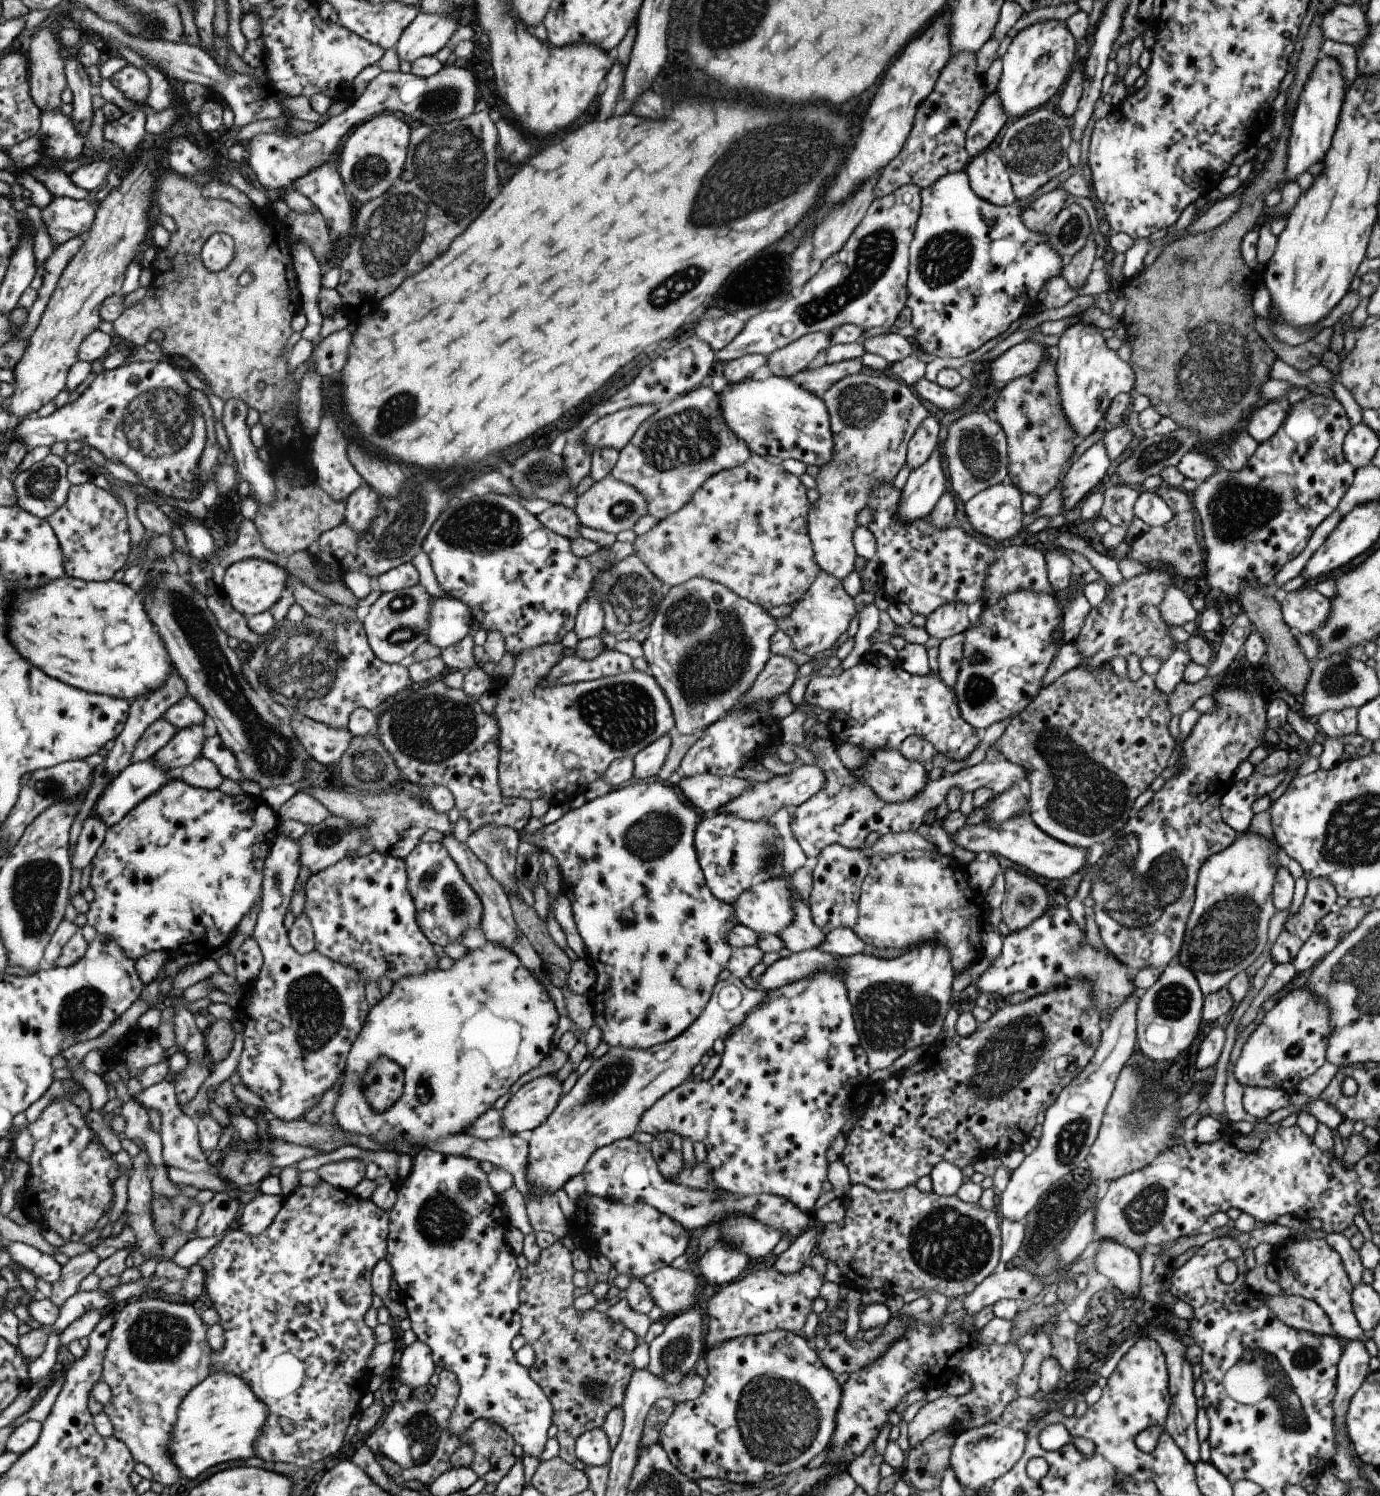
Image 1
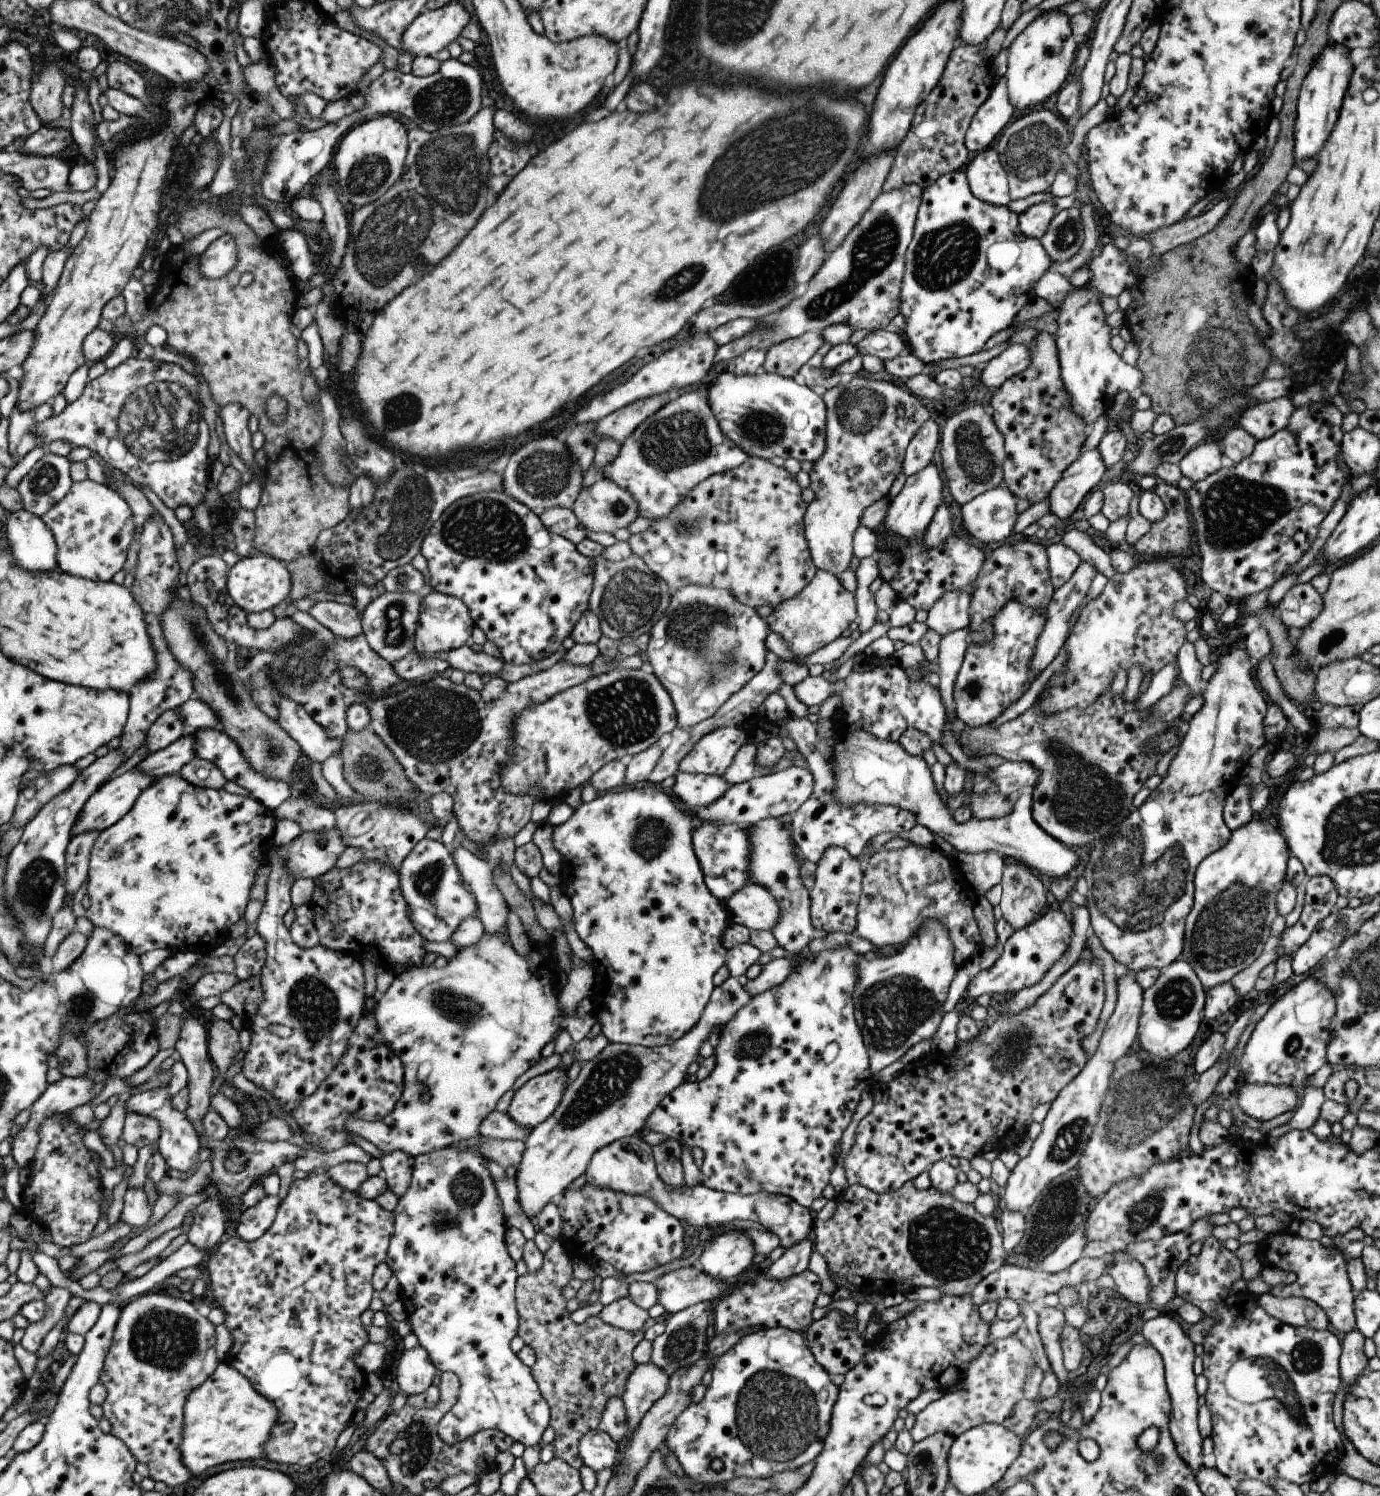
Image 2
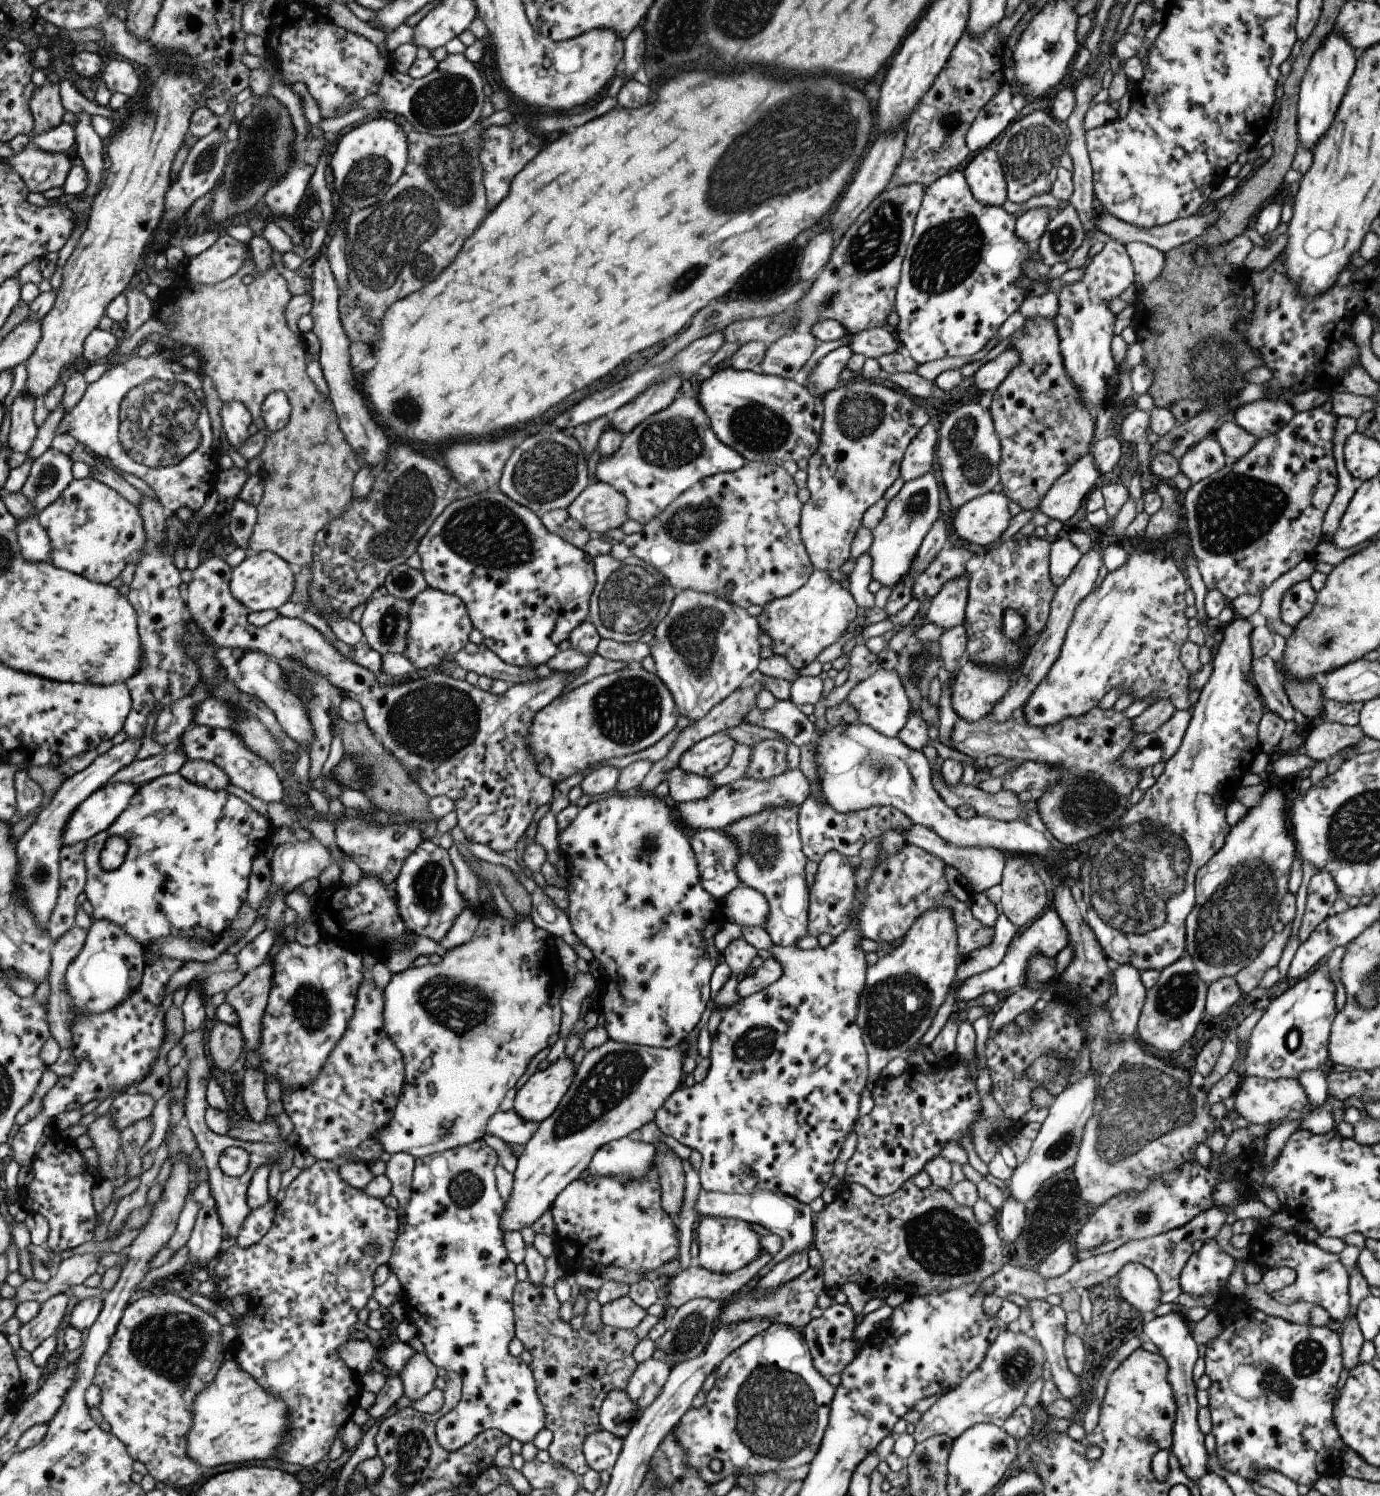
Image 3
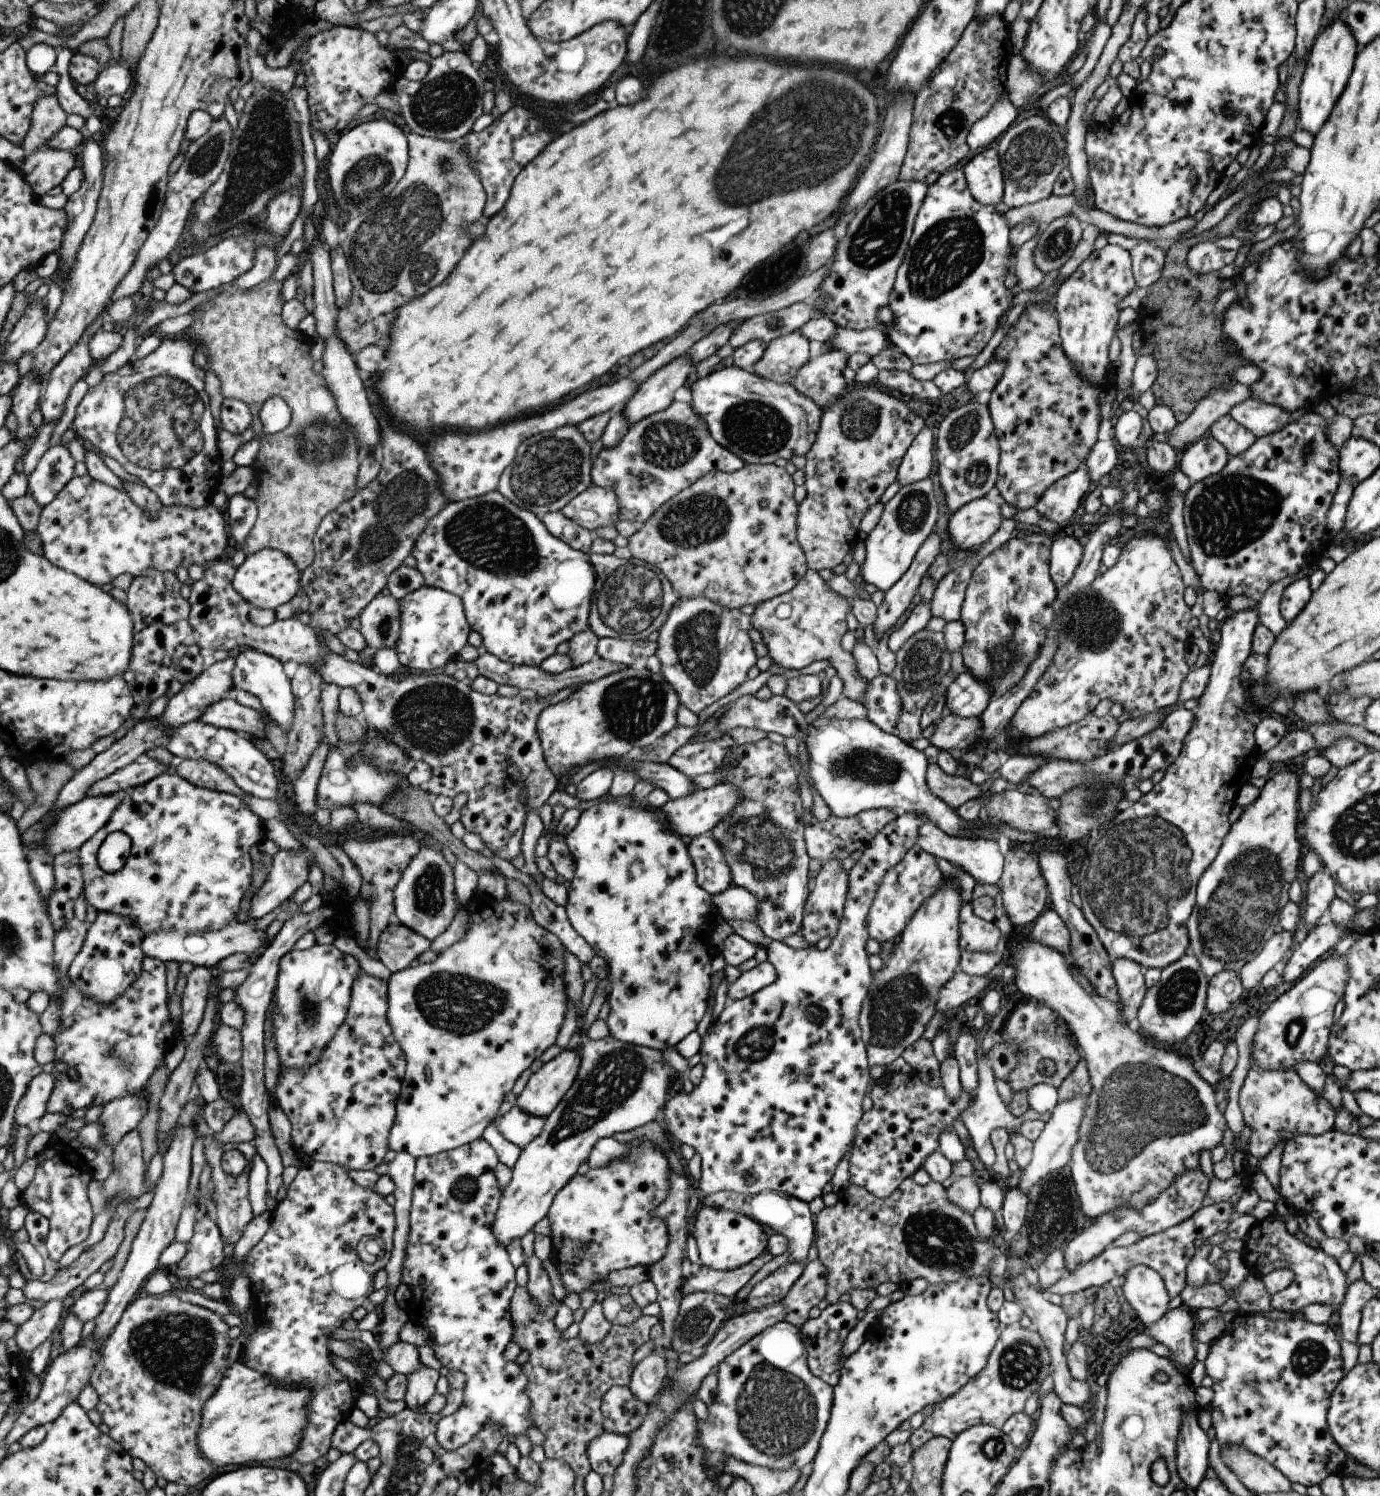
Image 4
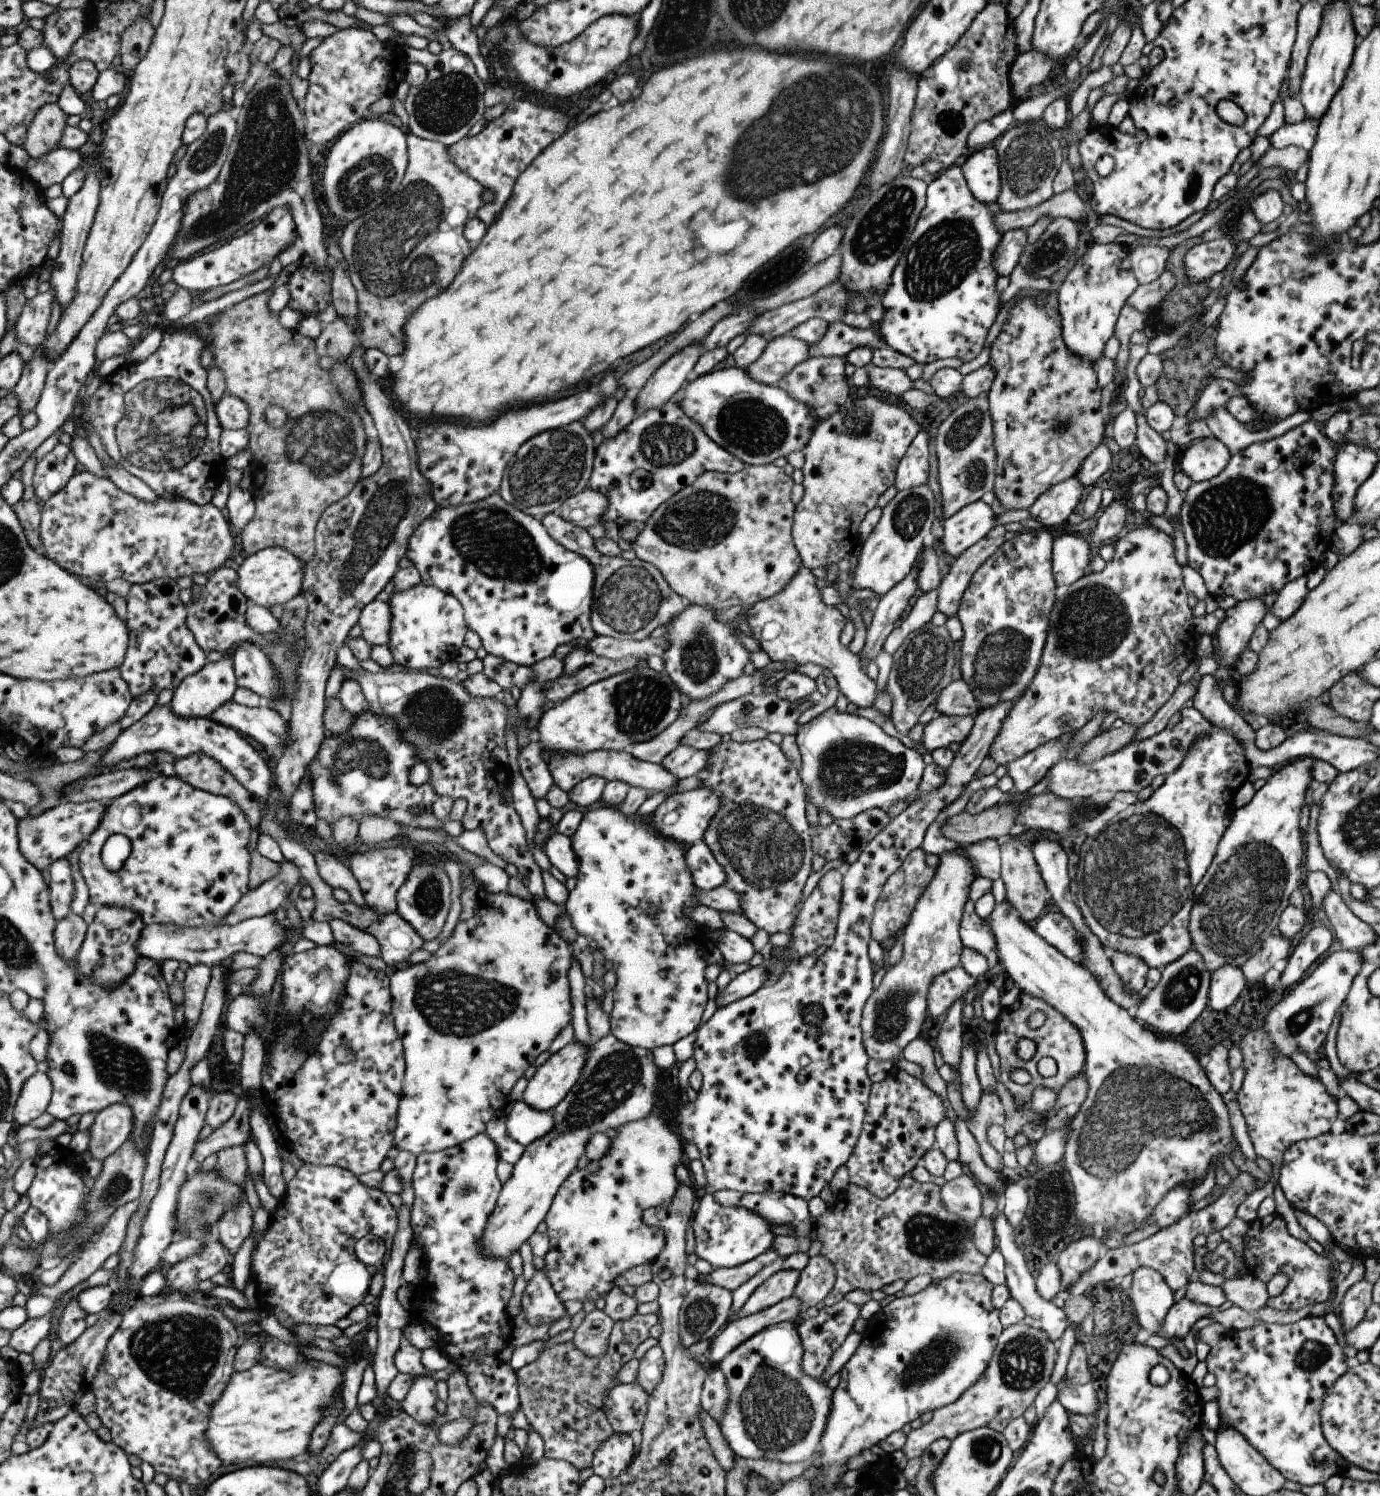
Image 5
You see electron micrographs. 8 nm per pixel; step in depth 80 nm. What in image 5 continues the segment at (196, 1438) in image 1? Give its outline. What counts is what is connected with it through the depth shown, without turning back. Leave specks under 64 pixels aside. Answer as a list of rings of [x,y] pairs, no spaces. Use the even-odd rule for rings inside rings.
[[[305,1361],[288,1369],[278,1369],[257,1364],[250,1370],[236,1372],[225,1389],[224,1395],[212,1410],[210,1427],[206,1436],[213,1450],[225,1464],[257,1462],[271,1464],[281,1460],[303,1459],[309,1452],[315,1428],[324,1418],[324,1411],[334,1402],[341,1390],[341,1372],[323,1361]]]

